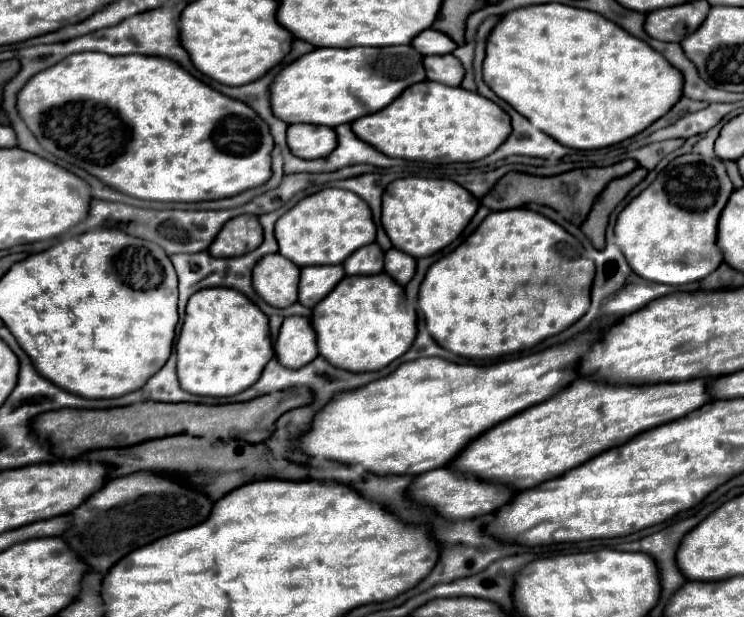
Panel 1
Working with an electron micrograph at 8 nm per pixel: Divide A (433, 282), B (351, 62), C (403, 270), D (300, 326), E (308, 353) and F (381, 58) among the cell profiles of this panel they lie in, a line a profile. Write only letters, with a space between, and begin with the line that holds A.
A
B F
C
D E

